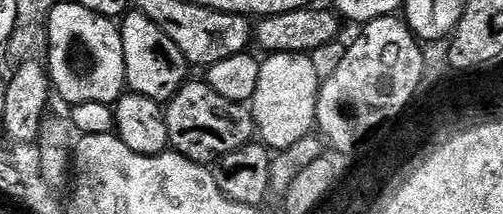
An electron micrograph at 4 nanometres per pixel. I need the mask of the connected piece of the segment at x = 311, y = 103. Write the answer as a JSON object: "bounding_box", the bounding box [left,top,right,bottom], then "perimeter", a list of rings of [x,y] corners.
{"bounding_box":[249,52,321,152],"perimeter":[[[271,52],[262,59],[257,92],[249,103],[262,145],[278,152],[289,148],[316,129],[315,113],[320,85],[321,79],[313,68],[313,60],[306,54]]]}

